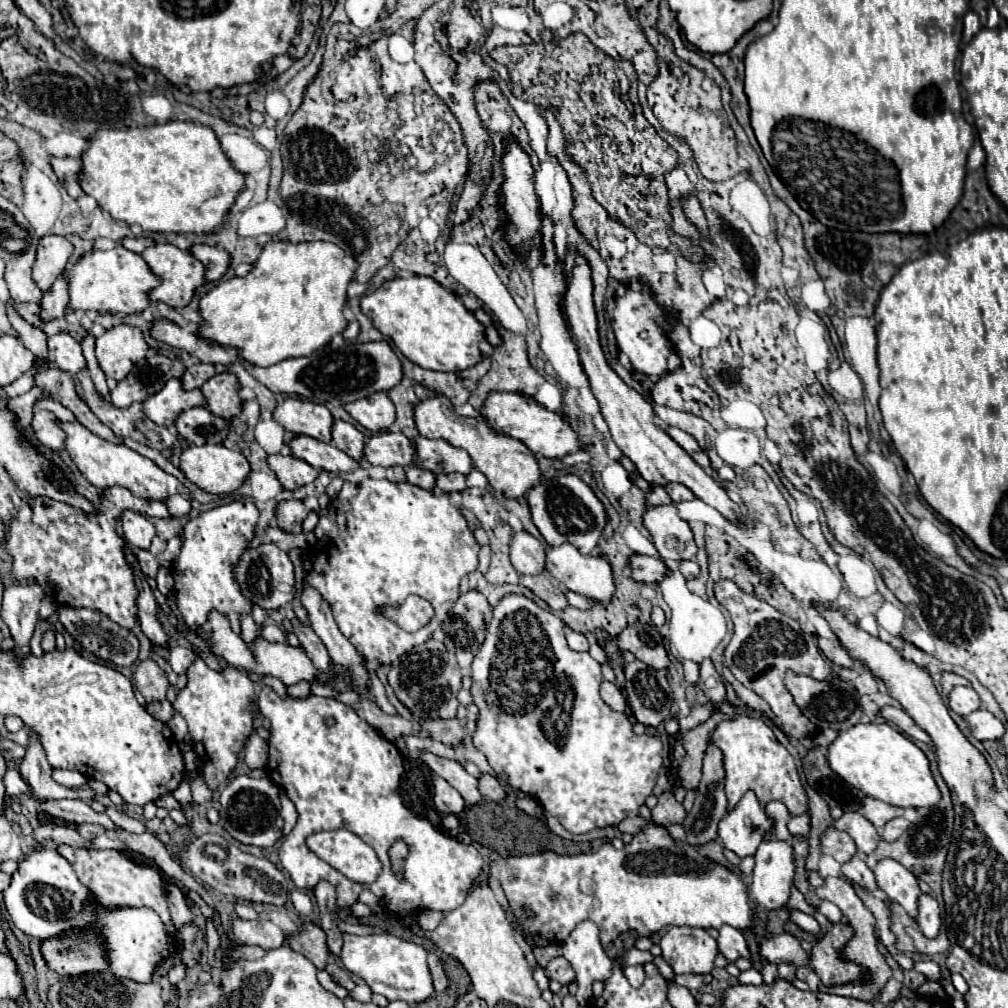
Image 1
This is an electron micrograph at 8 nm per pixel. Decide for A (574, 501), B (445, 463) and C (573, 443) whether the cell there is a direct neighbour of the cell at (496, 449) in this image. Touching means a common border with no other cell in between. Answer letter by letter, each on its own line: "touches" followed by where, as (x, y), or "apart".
A: touches (533, 486)
B: touches (451, 445)
C: touches (508, 435)

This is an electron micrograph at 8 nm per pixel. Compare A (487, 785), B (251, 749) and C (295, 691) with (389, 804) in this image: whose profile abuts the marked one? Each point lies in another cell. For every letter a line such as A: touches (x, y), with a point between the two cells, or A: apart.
A: apart
B: touches (268, 749)
C: touches (297, 697)

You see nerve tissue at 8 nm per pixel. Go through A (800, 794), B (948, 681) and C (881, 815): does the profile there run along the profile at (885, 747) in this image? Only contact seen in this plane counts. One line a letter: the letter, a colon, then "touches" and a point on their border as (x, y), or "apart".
A: apart
B: apart
C: touches (885, 801)

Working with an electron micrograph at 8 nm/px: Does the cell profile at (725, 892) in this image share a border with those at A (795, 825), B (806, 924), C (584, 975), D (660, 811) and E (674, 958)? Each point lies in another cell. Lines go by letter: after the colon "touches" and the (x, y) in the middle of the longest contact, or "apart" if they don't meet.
A: apart
B: apart
C: touches (594, 924)
D: touches (660, 825)
E: touches (684, 924)

